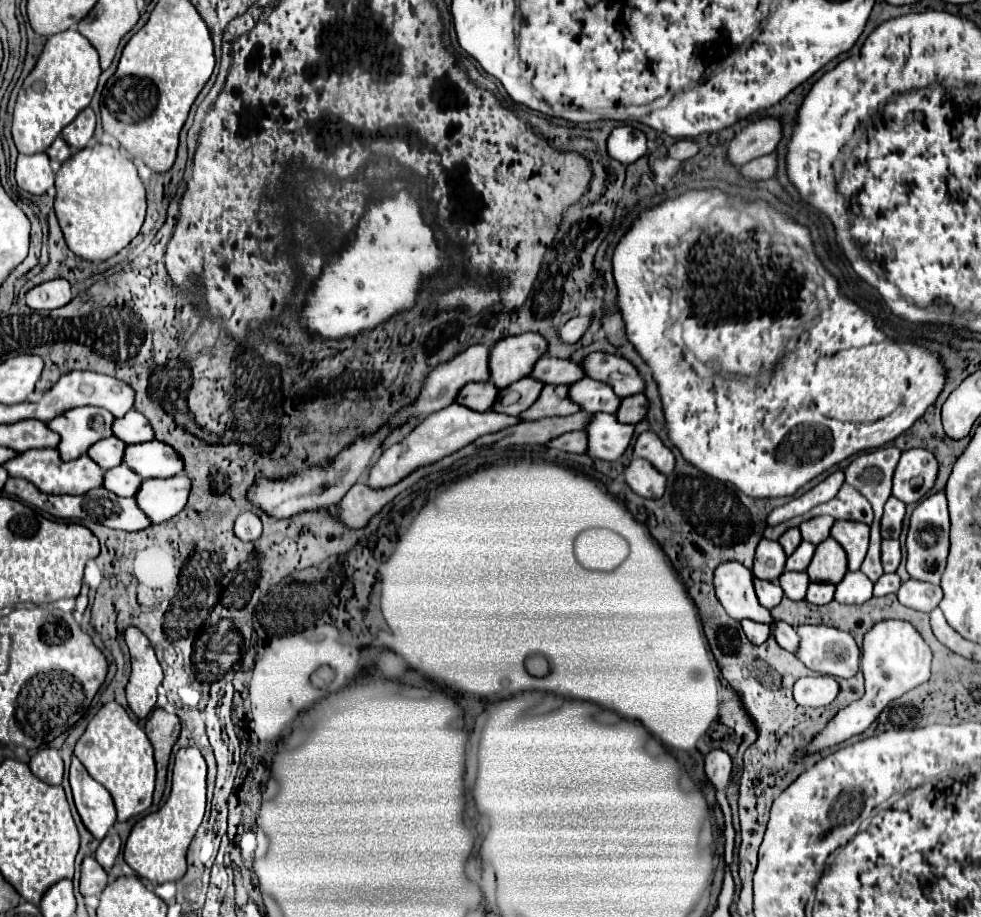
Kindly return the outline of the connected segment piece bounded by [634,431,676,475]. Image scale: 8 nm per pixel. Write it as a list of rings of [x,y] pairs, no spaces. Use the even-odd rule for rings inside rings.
[[[646,431],[636,439],[634,455],[648,459],[664,475],[670,475],[674,471],[674,465],[676,465],[672,449],[668,449],[662,443],[662,439],[652,431]]]

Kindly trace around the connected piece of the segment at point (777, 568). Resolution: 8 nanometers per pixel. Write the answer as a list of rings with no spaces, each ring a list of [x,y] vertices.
[[[762,539],[756,549],[752,571],[758,579],[776,581],[780,577],[780,573],[784,571],[784,563],[786,563],[786,553],[780,547],[780,543]]]

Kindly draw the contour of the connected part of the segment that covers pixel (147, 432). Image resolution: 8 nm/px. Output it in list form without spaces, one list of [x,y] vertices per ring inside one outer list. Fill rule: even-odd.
[[[136,409],[128,411],[122,419],[114,419],[112,433],[124,443],[144,443],[152,441],[152,427]]]

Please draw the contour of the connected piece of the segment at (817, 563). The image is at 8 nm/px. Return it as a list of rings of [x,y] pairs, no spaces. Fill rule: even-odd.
[[[828,537],[816,547],[814,559],[806,569],[810,581],[824,581],[824,583],[834,583],[834,585],[840,583],[846,571],[848,571],[846,553],[840,547],[840,543],[836,543],[832,537]]]

